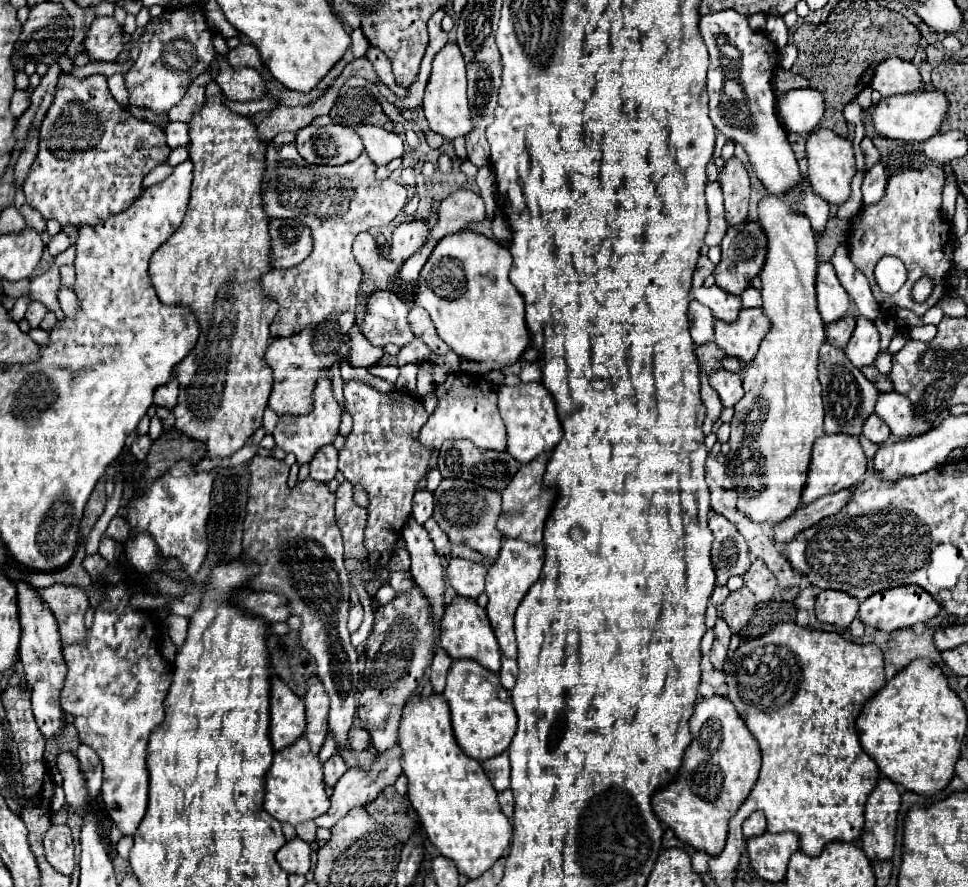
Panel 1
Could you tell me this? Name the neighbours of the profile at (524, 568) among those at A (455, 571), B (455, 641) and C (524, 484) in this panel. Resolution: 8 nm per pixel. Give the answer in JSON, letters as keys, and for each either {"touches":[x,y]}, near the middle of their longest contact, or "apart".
{"A":{"touches":[485,576]},"B":{"touches":[493,631]},"C":{"touches":[522,540]}}

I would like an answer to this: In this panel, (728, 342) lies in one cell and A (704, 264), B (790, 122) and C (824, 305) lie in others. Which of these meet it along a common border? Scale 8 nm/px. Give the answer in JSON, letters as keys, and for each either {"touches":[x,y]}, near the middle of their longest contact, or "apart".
{"A":"apart","B":"apart","C":"apart"}

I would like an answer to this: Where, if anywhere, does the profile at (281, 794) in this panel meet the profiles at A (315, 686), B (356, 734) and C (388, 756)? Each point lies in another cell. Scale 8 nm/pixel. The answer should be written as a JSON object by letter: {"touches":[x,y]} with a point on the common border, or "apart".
{"A":{"touches":[309,746]},"B":"apart","C":{"touches":[325,811]}}

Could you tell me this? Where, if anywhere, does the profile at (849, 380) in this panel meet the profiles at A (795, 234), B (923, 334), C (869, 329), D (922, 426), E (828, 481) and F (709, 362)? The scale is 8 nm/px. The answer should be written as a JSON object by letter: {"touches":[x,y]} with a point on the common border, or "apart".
{"A":{"touches":[821,387]},"B":"apart","C":{"touches":[850,360]},"D":{"touches":[876,402]},"E":{"touches":[841,433]},"F":"apart"}

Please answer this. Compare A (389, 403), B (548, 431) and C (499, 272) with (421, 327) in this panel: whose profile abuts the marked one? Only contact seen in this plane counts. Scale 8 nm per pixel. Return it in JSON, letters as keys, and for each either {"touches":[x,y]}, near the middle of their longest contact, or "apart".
{"A":"apart","B":"apart","C":{"touches":[433,324]}}

